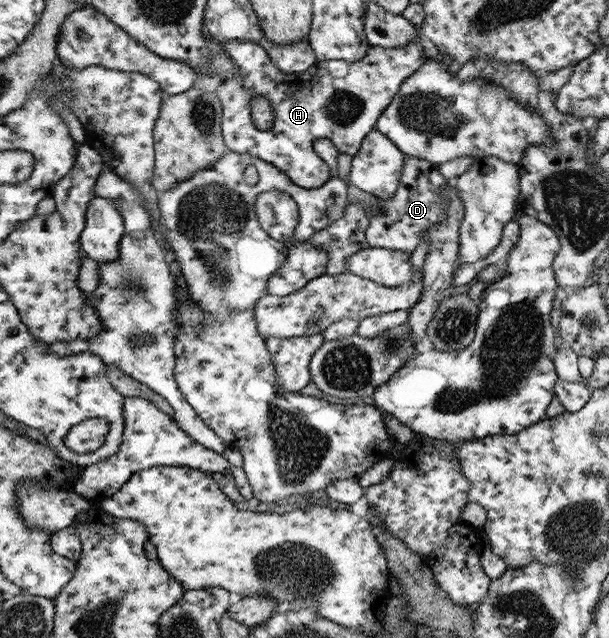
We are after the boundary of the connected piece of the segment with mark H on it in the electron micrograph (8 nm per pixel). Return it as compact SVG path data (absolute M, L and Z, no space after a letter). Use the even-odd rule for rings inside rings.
M416 37L402 48L372 47L355 63L318 60L305 75L287 77L259 44L238 39L220 43L239 67L239 77L224 80L219 92L223 107L222 131L228 150L267 161L306 189L323 186L331 176L328 165L315 152L314 141L331 140L342 156L354 157L366 136L376 130L379 116L393 102L402 84L427 60L420 37ZM256 94L270 97L275 113L274 127L270 130L261 131L254 123L251 106Z

